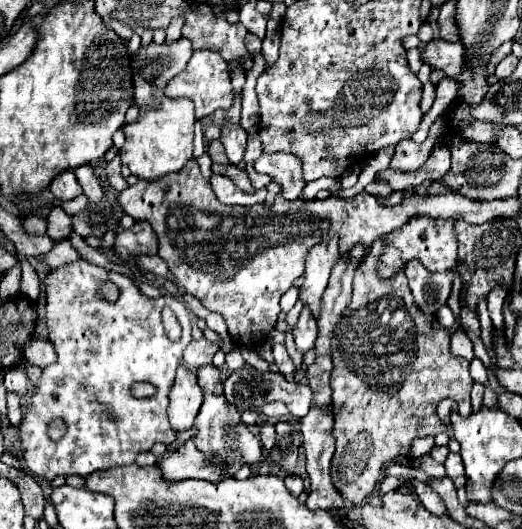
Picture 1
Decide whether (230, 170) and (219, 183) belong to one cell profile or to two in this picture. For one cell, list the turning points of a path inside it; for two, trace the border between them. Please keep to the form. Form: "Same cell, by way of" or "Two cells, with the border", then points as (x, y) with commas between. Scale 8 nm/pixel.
Two cells, with the border (214, 173), (227, 175), (237, 188), (240, 188), (247, 194), (255, 194), (257, 190)

